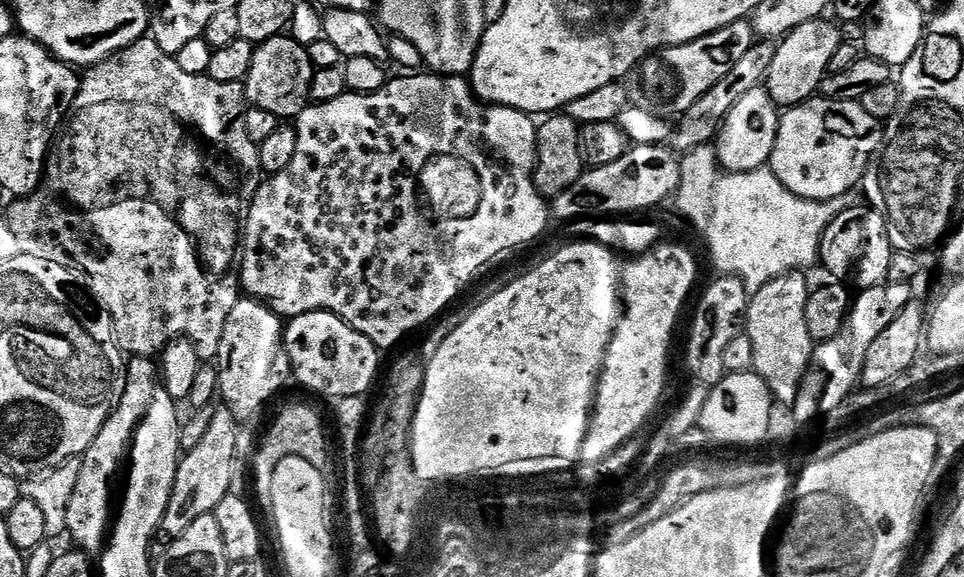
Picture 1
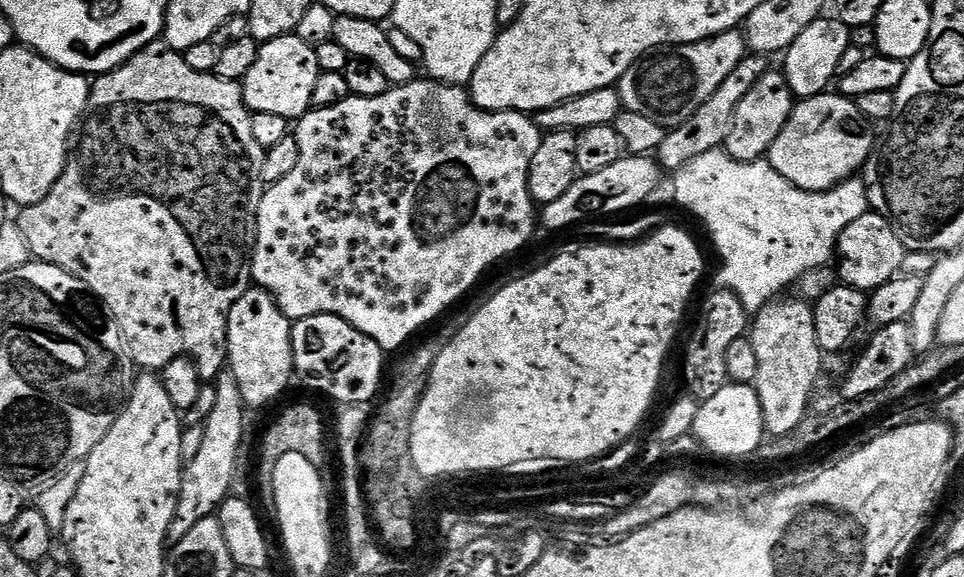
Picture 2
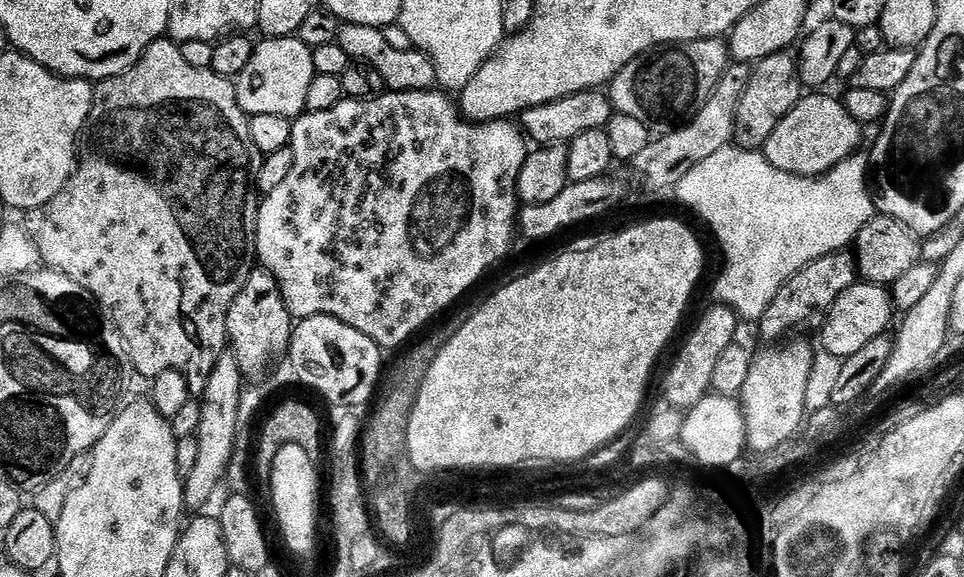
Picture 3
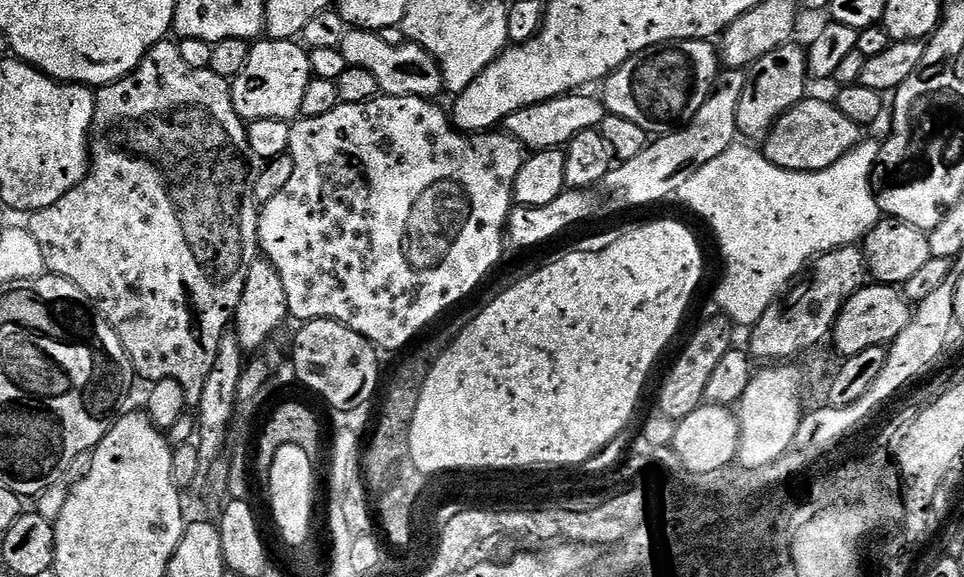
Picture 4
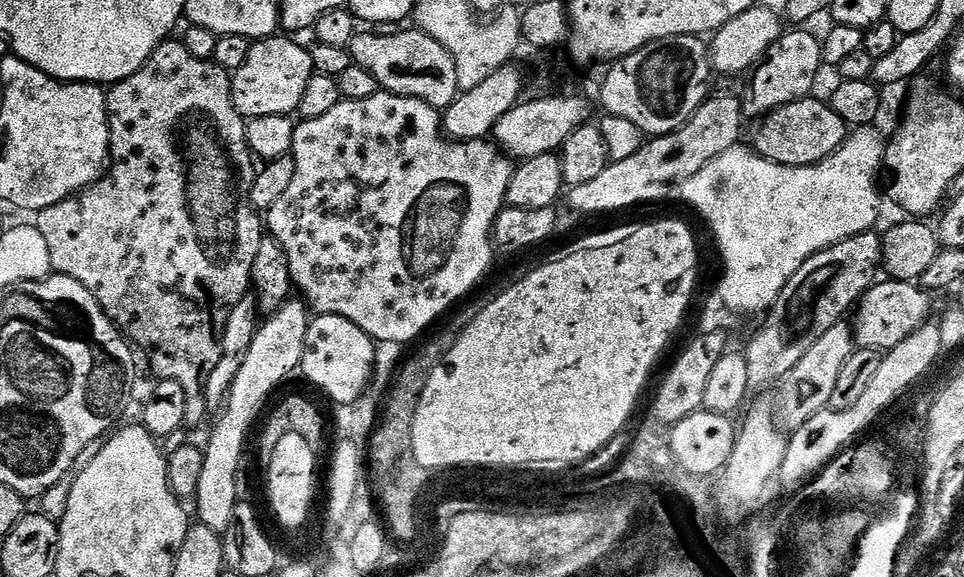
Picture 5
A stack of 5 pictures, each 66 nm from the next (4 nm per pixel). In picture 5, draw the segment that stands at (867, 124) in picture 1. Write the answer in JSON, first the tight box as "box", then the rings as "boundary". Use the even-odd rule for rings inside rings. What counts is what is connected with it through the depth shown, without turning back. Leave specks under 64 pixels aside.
{"box":[750,98,850,168],"boundary":[[[817,98],[799,100],[787,104],[768,113],[759,121],[756,128],[756,137],[750,141],[751,147],[760,156],[770,162],[783,164],[788,168],[810,166],[833,156],[844,145],[850,135],[849,125],[832,109],[831,103],[824,104]]]}

